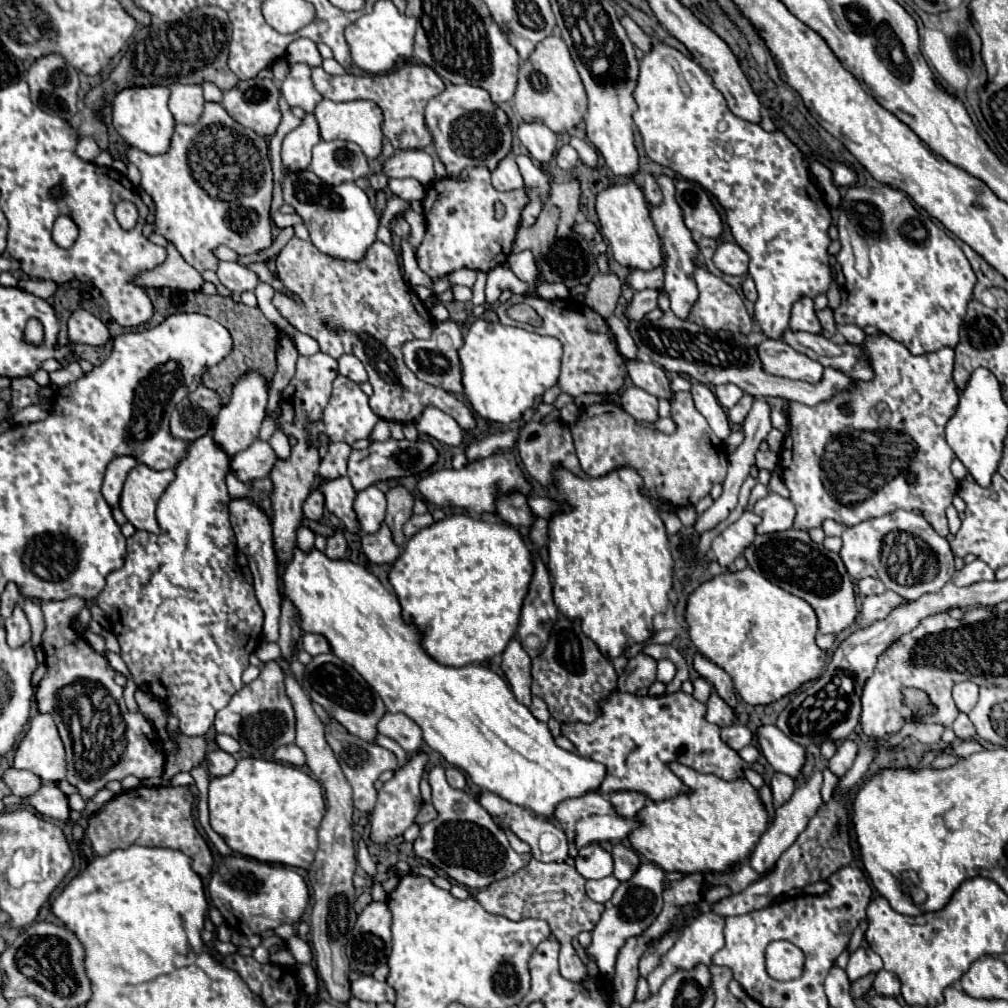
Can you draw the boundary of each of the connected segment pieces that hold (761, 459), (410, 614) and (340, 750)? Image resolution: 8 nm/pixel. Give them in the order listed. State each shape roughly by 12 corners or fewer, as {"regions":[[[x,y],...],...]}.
{"regions":[[[757,451],[755,465],[773,471],[779,467],[779,455]],[[453,515],[389,581],[425,651],[463,667],[515,635],[533,557],[507,523]],[[329,717],[325,739],[353,801],[371,813],[371,779],[395,769],[395,755],[351,735]]]}

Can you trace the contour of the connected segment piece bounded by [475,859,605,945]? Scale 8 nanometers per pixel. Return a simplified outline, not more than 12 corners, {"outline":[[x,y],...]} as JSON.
{"outline":[[531,859],[477,891],[485,911],[547,921],[561,945],[605,909],[567,863]]}

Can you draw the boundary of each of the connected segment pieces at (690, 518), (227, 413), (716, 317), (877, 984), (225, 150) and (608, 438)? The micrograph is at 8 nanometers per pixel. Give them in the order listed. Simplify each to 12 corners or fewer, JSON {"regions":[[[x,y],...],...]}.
{"regions":[[[693,506],[678,507],[676,514],[686,527],[694,525],[697,513]],[[257,373],[235,383],[211,433],[229,459],[257,439],[267,381]],[[699,265],[689,321],[711,331],[753,329],[741,297]],[[881,969],[873,989],[885,997],[899,997],[897,975]],[[219,103],[131,147],[155,233],[199,273],[271,245],[265,139]],[[687,391],[673,435],[615,403],[569,425],[581,469],[631,467],[653,503],[695,505],[727,451]]]}

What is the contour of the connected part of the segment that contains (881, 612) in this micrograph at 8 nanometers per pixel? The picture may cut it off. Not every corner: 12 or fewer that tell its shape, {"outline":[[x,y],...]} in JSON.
{"outline":[[893,591],[865,597],[861,617],[869,623],[885,619],[905,599]]}

